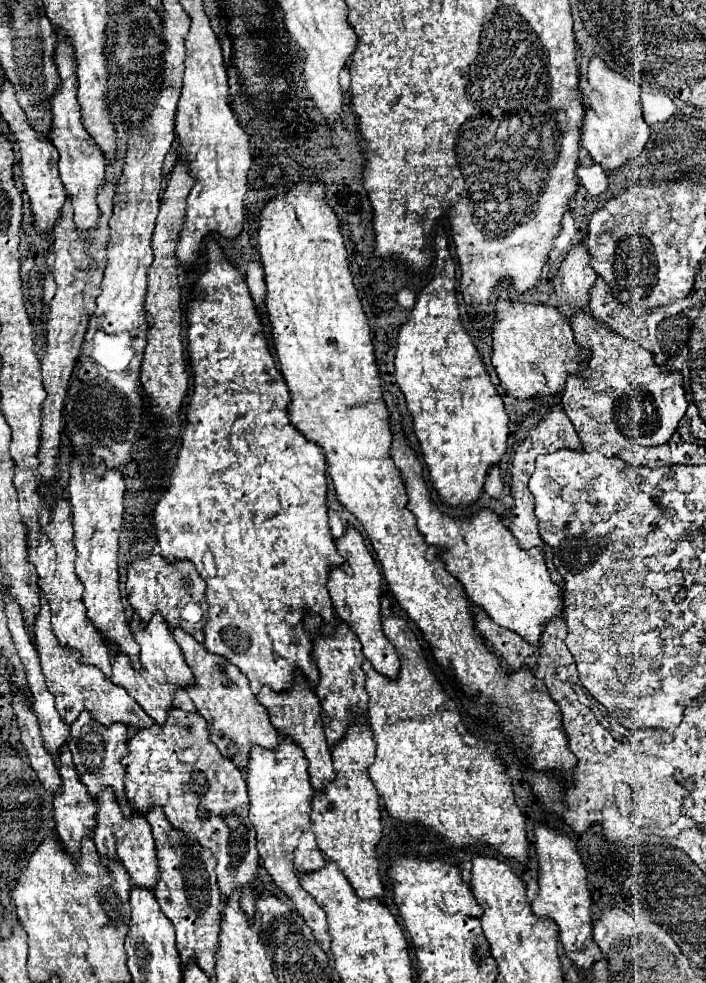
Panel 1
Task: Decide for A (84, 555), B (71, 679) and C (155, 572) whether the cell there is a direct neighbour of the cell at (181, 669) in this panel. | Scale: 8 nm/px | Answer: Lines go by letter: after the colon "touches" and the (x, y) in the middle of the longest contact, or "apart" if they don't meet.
A: touches (139, 650)
B: touches (133, 699)
C: touches (151, 618)

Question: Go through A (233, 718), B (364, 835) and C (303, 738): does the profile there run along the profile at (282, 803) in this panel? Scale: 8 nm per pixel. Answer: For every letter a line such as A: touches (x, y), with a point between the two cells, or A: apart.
A: touches (261, 747)
B: touches (312, 831)
C: touches (305, 757)

